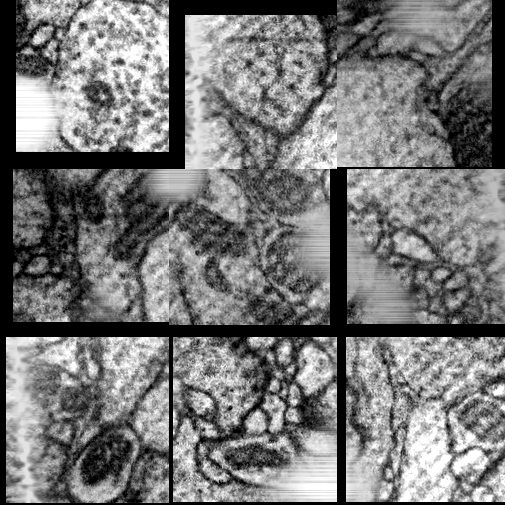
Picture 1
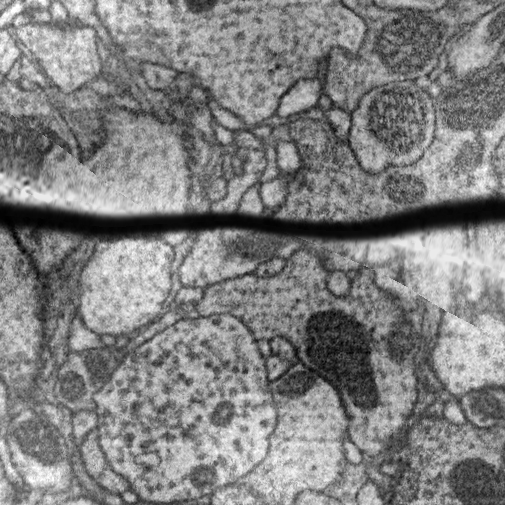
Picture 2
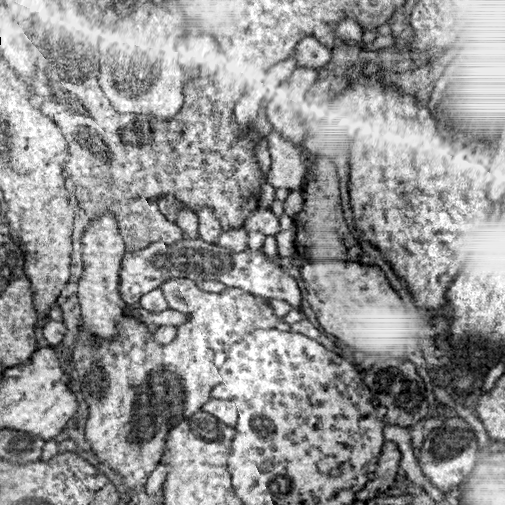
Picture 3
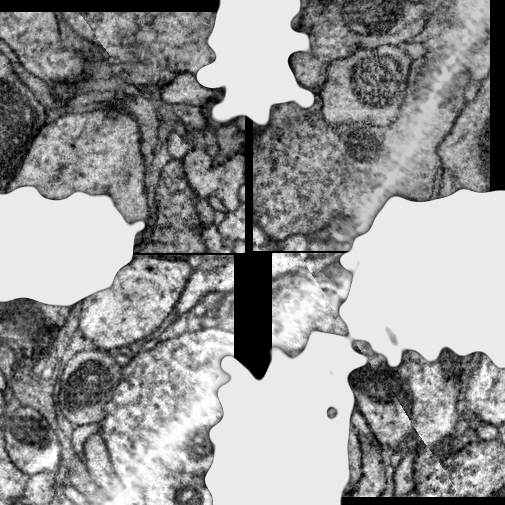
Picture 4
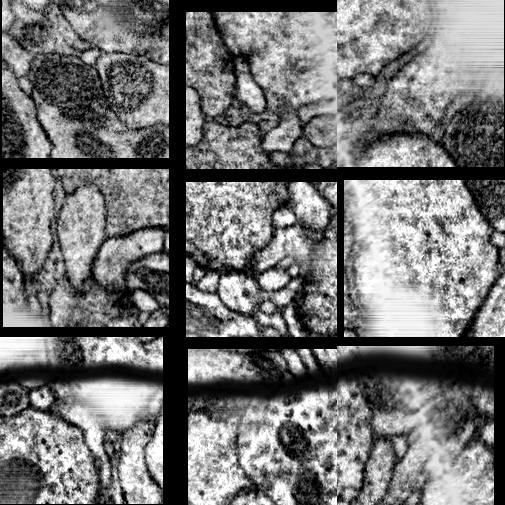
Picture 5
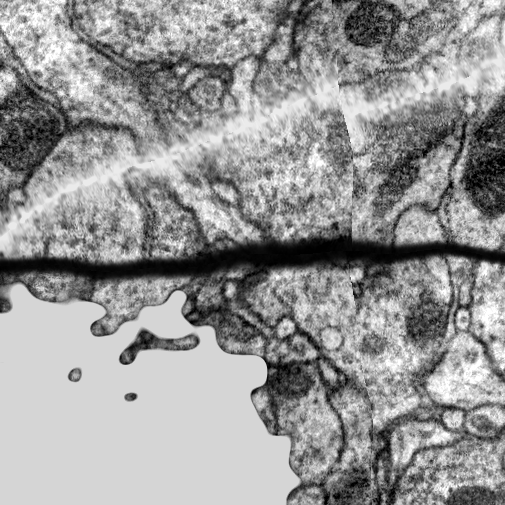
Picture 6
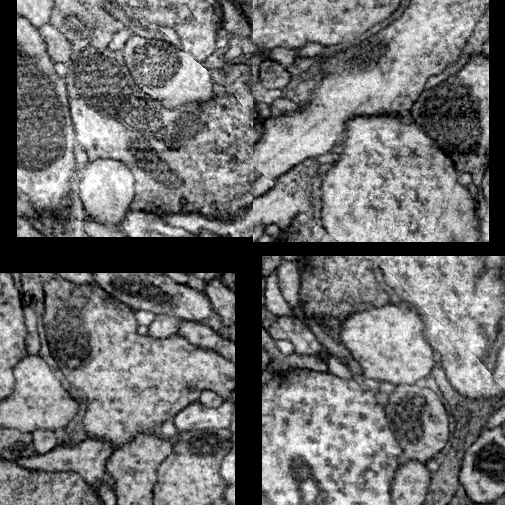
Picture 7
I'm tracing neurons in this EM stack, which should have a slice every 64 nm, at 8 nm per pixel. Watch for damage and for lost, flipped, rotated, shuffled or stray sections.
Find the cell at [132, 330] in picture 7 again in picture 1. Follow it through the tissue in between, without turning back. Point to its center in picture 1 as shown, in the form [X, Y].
[136, 200]

